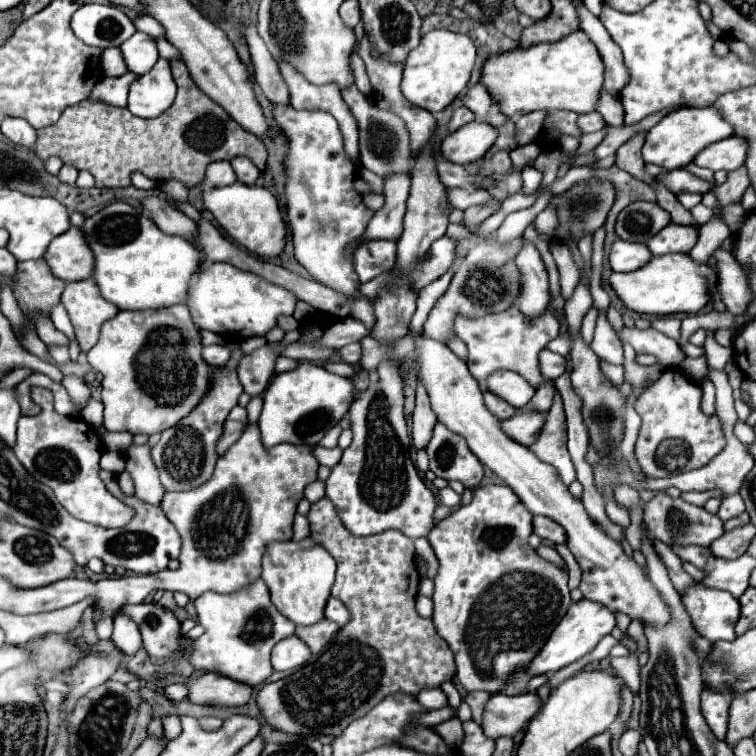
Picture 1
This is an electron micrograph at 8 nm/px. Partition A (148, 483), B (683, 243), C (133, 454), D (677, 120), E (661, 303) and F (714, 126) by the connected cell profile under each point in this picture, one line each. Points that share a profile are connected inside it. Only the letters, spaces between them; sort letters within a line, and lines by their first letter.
A C
B
D F
E

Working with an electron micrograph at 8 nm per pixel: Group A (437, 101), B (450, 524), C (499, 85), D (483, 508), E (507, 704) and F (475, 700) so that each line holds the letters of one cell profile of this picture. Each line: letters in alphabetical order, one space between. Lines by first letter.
A
B D
C
E
F

